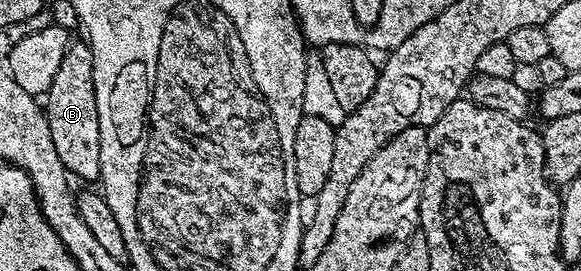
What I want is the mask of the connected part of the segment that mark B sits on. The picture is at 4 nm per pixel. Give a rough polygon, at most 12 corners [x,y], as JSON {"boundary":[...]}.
{"boundary":[[69,43],[46,93],[62,166],[100,179],[94,54]]}

